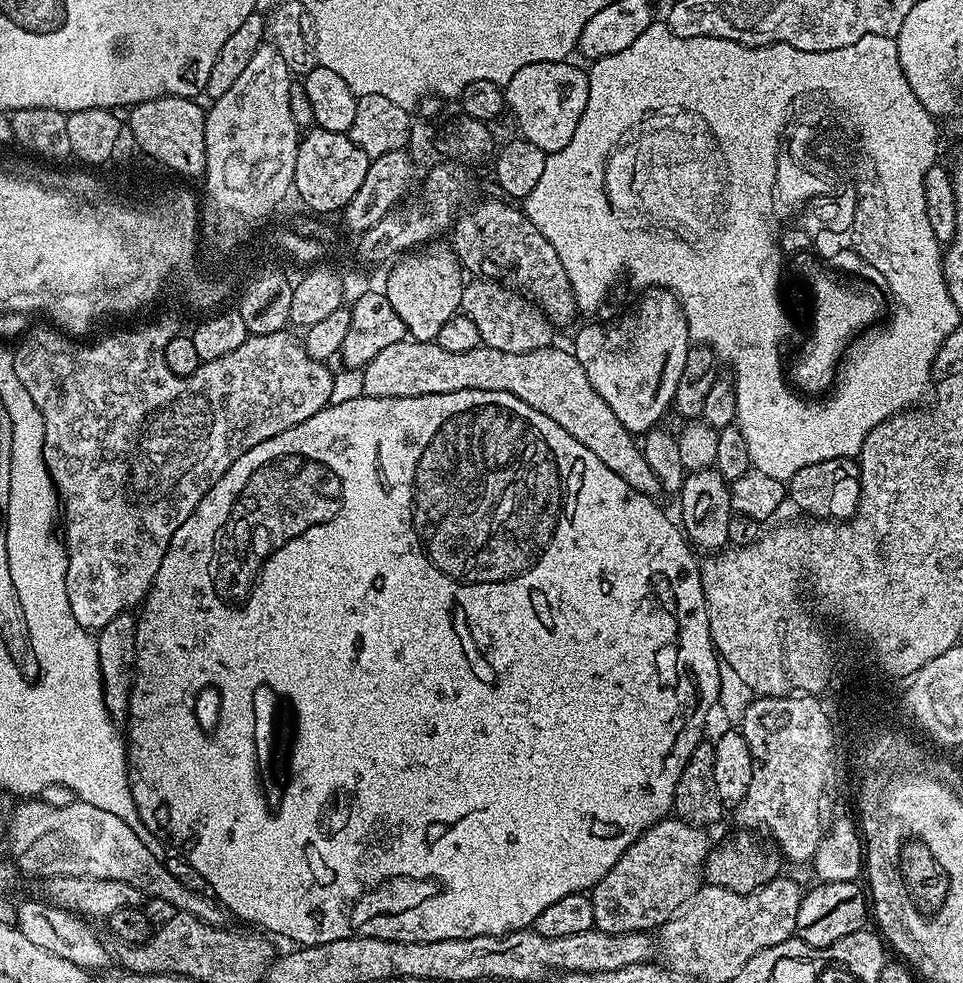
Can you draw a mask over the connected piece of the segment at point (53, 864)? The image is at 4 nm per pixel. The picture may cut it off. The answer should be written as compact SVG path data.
M28 798L13 807L10 819L8 844L21 873L29 872L39 878L77 876L126 882L143 892L145 897L166 898L177 912L188 912L207 924L225 923L223 904L194 894L194 890L186 890L186 886L170 874L167 863L161 857L150 854L150 850L146 850L146 842L142 842L142 838L138 838L138 834L122 822L122 818L110 814L110 810L98 810L98 806L90 806L78 798L66 806L52 806L39 798Z

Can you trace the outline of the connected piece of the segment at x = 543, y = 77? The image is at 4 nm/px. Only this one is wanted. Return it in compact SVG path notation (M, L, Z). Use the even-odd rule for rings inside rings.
M565 61L536 62L523 66L503 87L504 103L516 116L519 135L534 146L552 155L574 138L579 119L589 101L589 84L585 75L572 76Z

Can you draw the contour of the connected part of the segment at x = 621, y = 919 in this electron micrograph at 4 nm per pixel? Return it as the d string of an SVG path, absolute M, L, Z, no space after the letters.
M665 818L646 829L591 889L595 931L648 932L675 916L702 886L704 863L710 851L708 834L679 818Z

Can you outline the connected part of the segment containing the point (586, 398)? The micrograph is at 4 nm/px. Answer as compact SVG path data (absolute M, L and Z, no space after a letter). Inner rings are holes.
M405 338L402 342L394 342L394 346L386 346L378 358L374 358L364 365L360 384L363 395L374 398L414 398L422 394L450 394L454 390L498 390L499 392L513 392L526 406L534 406L534 410L542 410L546 418L554 418L566 434L578 438L586 450L594 450L610 470L614 470L634 490L646 496L655 497L656 491L661 491L660 479L656 471L646 462L644 449L634 441L633 433L628 432L615 417L614 410L602 400L602 394L590 386L590 378L586 378L586 370L582 370L582 362L578 362L575 351L549 346L530 350L526 354L512 354L506 350L494 350L483 346L474 350L466 350L458 354L454 350L442 350L442 346L430 340L414 340Z

